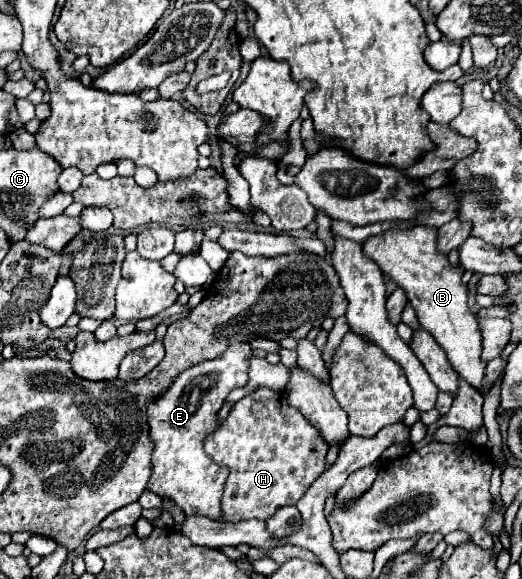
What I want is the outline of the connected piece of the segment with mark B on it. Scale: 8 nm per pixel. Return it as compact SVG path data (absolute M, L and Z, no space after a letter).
M412 227L412 229L390 229L384 235L370 237L364 243L364 253L390 275L408 295L410 305L416 311L420 325L436 339L444 349L454 371L474 389L486 387L486 363L482 361L482 335L478 329L476 315L468 307L466 285L462 283L462 265L452 265L448 255L436 249L438 229L436 227Z

